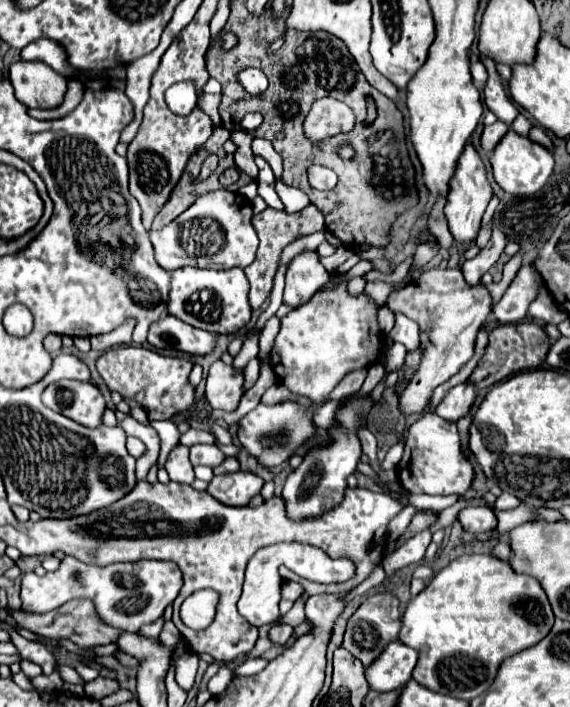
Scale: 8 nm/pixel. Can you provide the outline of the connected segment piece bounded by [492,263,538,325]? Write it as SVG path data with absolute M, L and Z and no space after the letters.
M524 263L516 279L506 289L504 297L494 305L492 309L494 321L502 325L521 321L527 315L529 305L536 297L536 291L538 291L538 281L534 277L534 271L530 263Z

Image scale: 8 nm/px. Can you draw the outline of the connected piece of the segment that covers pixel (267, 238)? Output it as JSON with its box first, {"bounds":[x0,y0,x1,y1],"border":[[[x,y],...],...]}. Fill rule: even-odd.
{"bounds":[244,206,326,309],"border":[[[306,206],[301,211],[292,214],[266,209],[266,211],[252,217],[252,225],[254,225],[256,233],[258,233],[260,247],[258,247],[254,263],[248,265],[244,269],[244,273],[246,273],[248,281],[250,281],[250,305],[252,305],[252,309],[260,309],[264,305],[264,301],[268,299],[270,291],[272,291],[272,279],[274,279],[274,273],[276,273],[276,267],[278,267],[280,251],[288,243],[292,243],[298,235],[309,235],[321,231],[326,228],[326,225],[323,214],[316,206]]]}

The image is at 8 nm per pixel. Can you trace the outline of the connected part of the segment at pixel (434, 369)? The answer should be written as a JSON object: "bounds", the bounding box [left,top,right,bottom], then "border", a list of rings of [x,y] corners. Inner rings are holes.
{"bounds":[386,269,492,413],"border":[[[430,269],[418,279],[410,281],[404,289],[390,293],[386,305],[420,325],[420,369],[406,391],[400,393],[402,413],[420,413],[434,389],[456,375],[460,367],[474,355],[476,335],[488,319],[492,295],[488,289],[474,289],[472,285],[466,285],[460,269]]]}

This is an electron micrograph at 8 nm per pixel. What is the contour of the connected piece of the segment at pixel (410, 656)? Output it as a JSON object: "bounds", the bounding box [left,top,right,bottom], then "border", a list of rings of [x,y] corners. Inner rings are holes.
{"bounds":[366,641,418,691],"border":[[[392,641],[380,653],[374,665],[366,667],[366,681],[374,691],[400,689],[412,675],[418,653],[402,641]]]}

